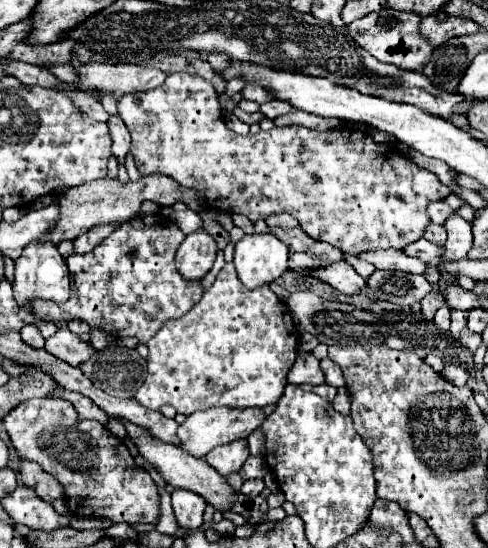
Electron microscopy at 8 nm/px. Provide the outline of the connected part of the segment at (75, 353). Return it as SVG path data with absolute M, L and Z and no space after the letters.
M59 328L53 336L47 338L45 340L45 350L49 354L53 354L55 358L65 360L71 366L79 366L81 362L91 358L91 354L95 352L91 344L81 342L77 338L77 334L69 332L67 328Z

